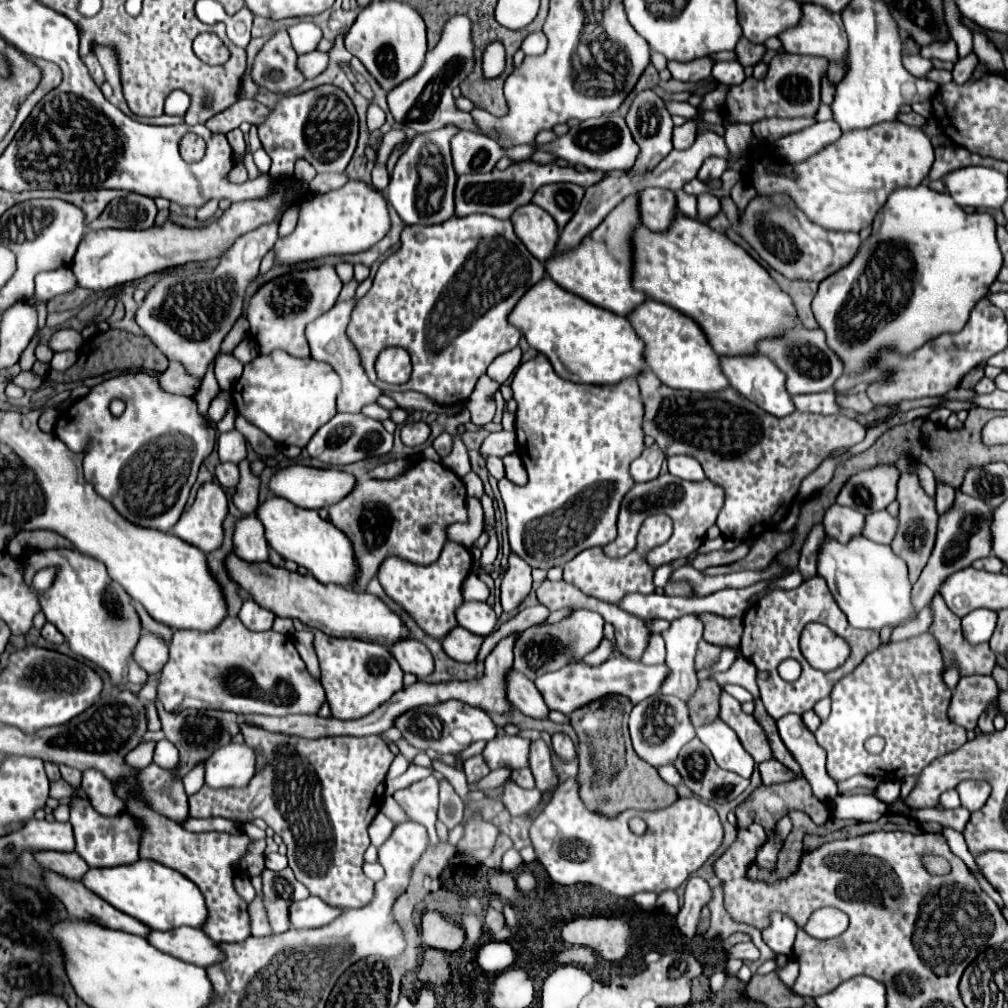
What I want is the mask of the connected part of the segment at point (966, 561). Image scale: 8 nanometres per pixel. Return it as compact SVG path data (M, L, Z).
M957 490L955 508L951 512L945 512L939 516L939 530L937 530L937 542L933 548L933 554L929 558L929 564L921 572L921 578L913 586L913 600L915 608L923 608L931 602L935 592L939 592L939 586L955 572L971 566L977 558L987 558L993 554L993 538L991 538L991 522L993 522L993 508L989 508L983 500L971 498Z

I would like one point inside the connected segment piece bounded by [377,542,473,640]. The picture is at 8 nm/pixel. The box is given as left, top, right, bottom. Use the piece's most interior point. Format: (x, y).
(431, 594)

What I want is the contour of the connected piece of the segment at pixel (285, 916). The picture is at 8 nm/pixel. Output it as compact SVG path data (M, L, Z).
M291 868L281 872L263 870L263 900L269 914L269 922L273 932L287 932L291 928L289 906L295 900L303 900L309 896L309 890L297 882Z

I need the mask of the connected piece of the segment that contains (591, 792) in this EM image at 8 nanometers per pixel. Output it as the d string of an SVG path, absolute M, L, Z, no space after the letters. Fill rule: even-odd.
M607 696L607 700L597 700L587 708L571 714L571 726L579 736L579 796L583 804L601 816L617 816L627 808L657 808L657 800L667 800L665 806L673 804L679 798L677 790L661 780L657 774L641 772L641 770L655 770L647 762L643 762L633 746L627 732L627 718L631 712L631 702L623 700L623 696Z

